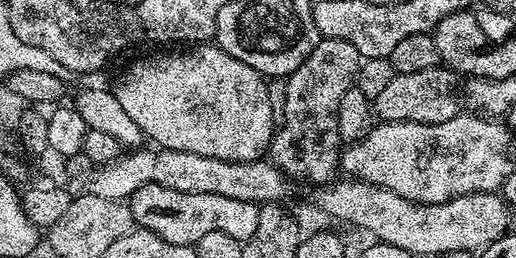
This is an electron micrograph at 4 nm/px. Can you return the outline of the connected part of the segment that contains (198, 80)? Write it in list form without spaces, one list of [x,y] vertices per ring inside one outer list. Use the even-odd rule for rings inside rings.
[[[205,42],[199,46],[189,47],[187,50],[168,50],[165,56],[148,56],[145,60],[136,60],[124,72],[124,77],[114,85],[114,91],[122,110],[138,122],[138,126],[144,131],[145,137],[153,145],[169,148],[170,150],[182,150],[183,152],[193,152],[203,156],[213,156],[223,160],[258,160],[261,159],[271,149],[274,139],[274,129],[277,127],[278,120],[272,117],[272,96],[268,93],[269,81],[260,73],[246,66],[246,62],[238,62],[238,58],[230,58],[215,43]]]

